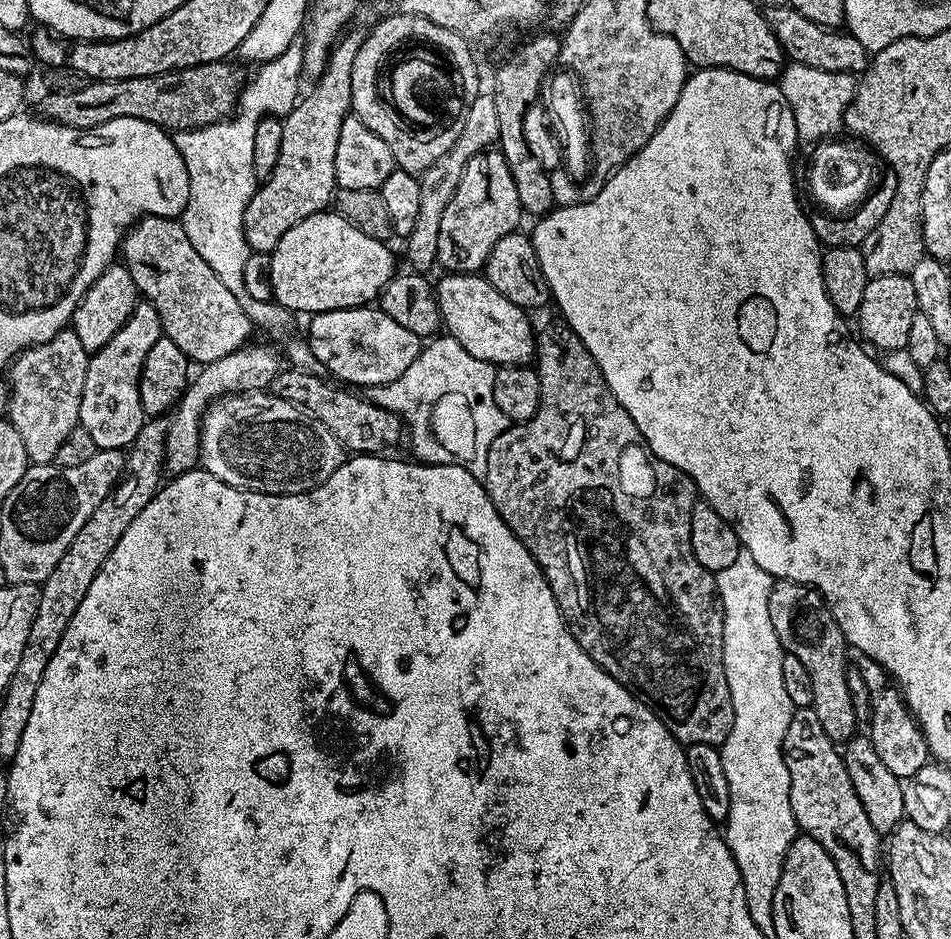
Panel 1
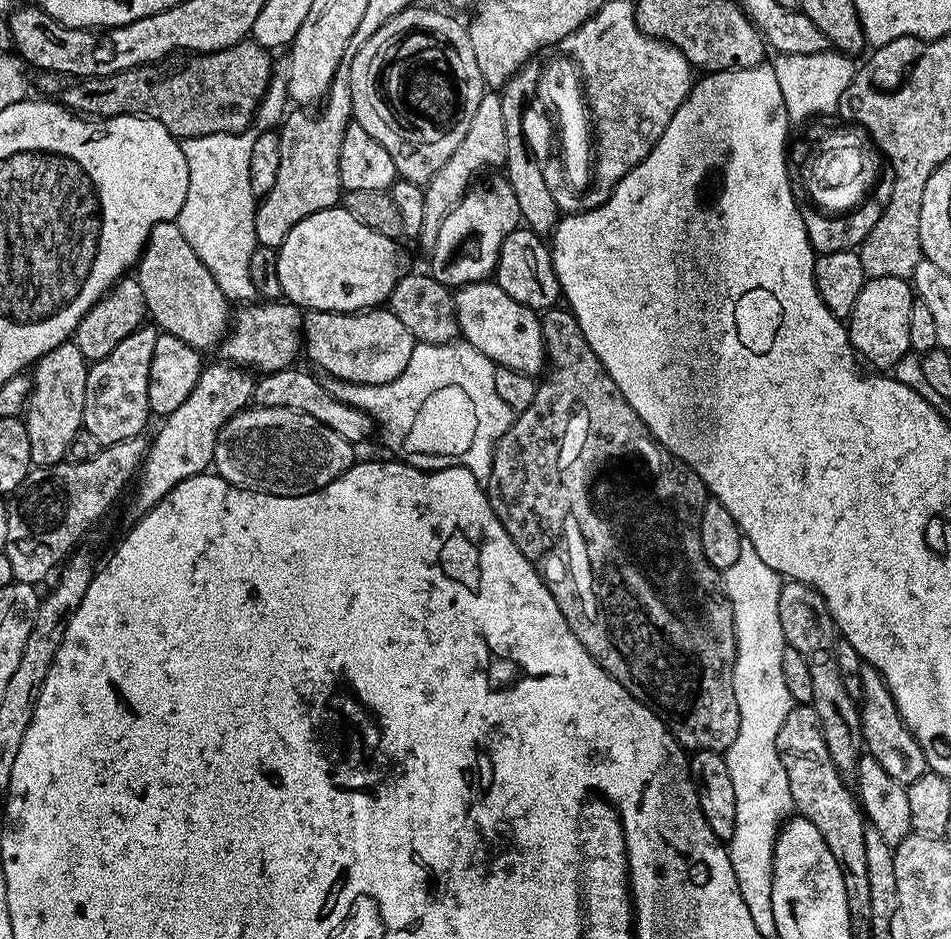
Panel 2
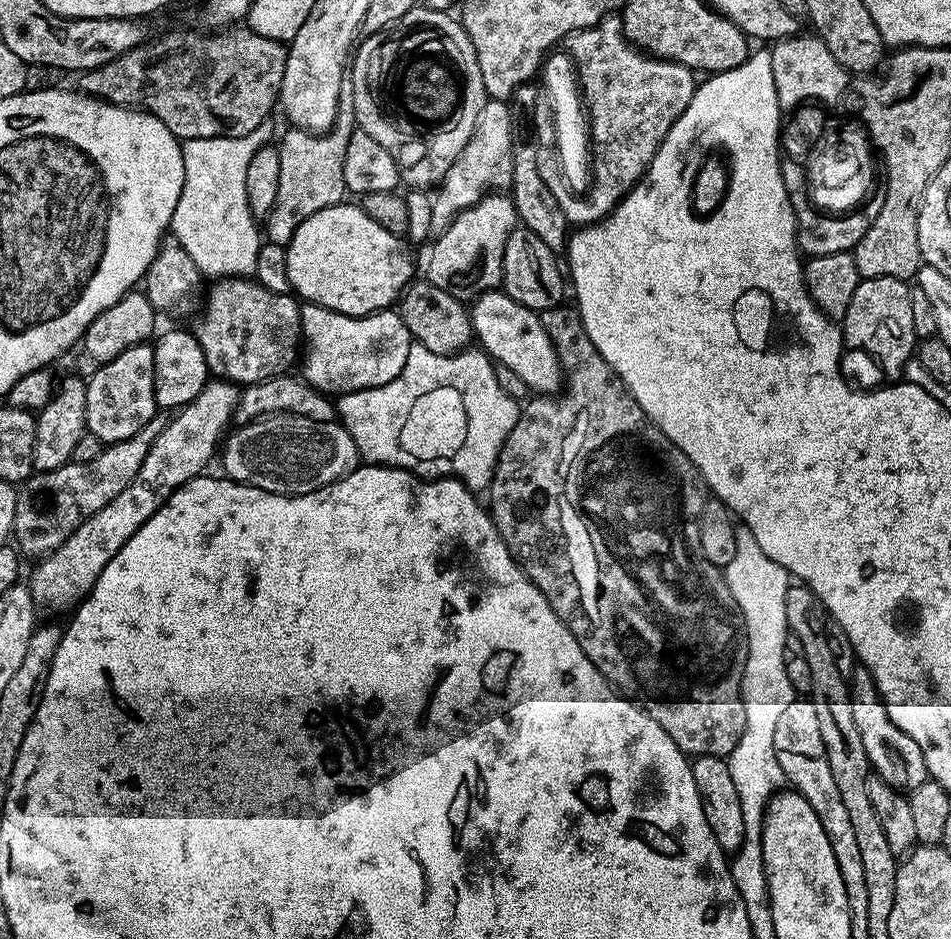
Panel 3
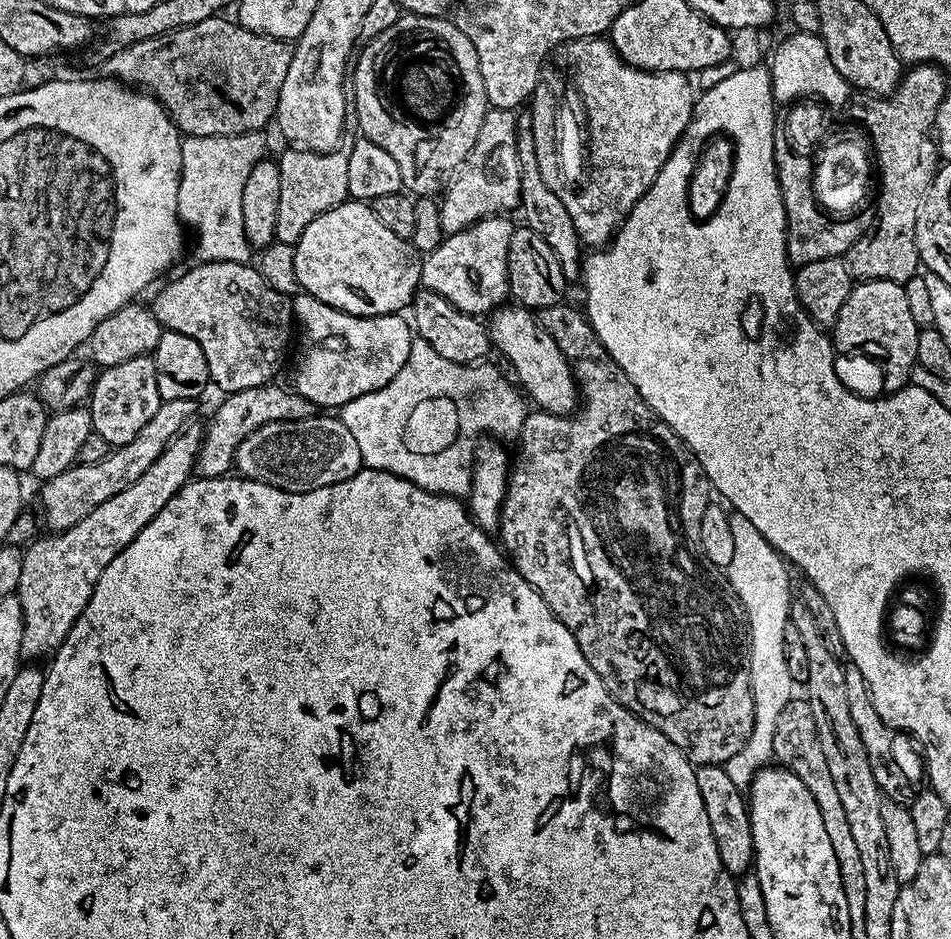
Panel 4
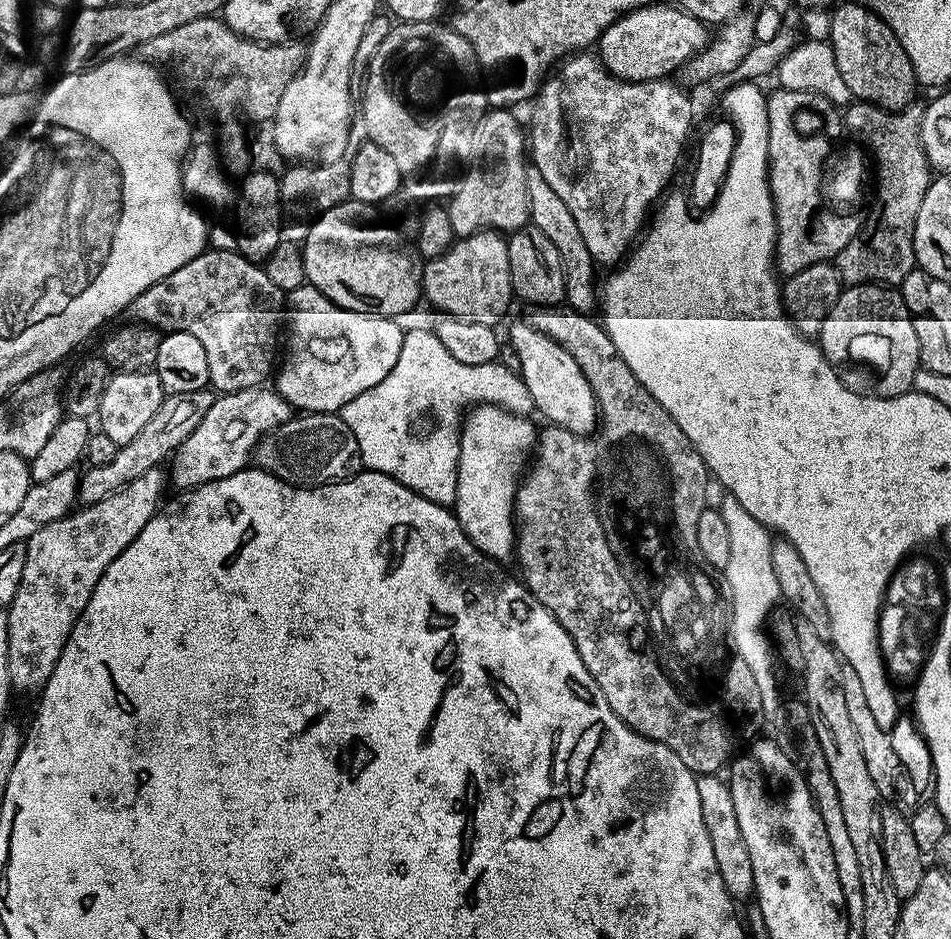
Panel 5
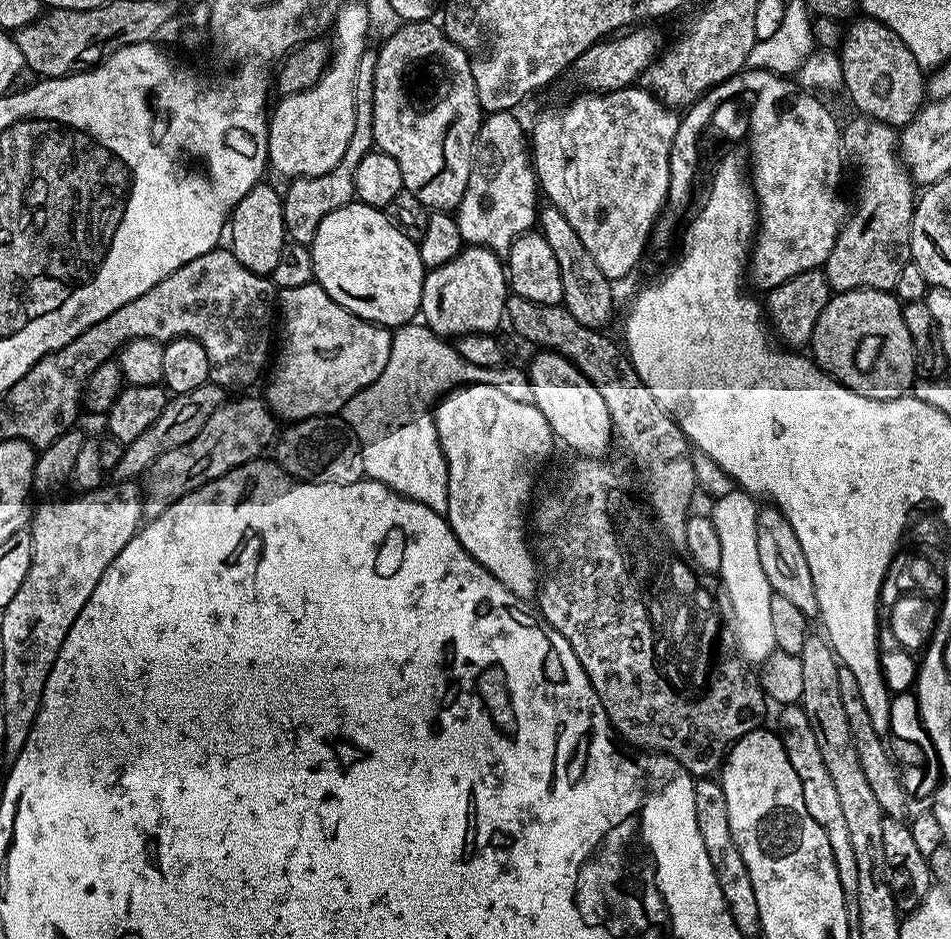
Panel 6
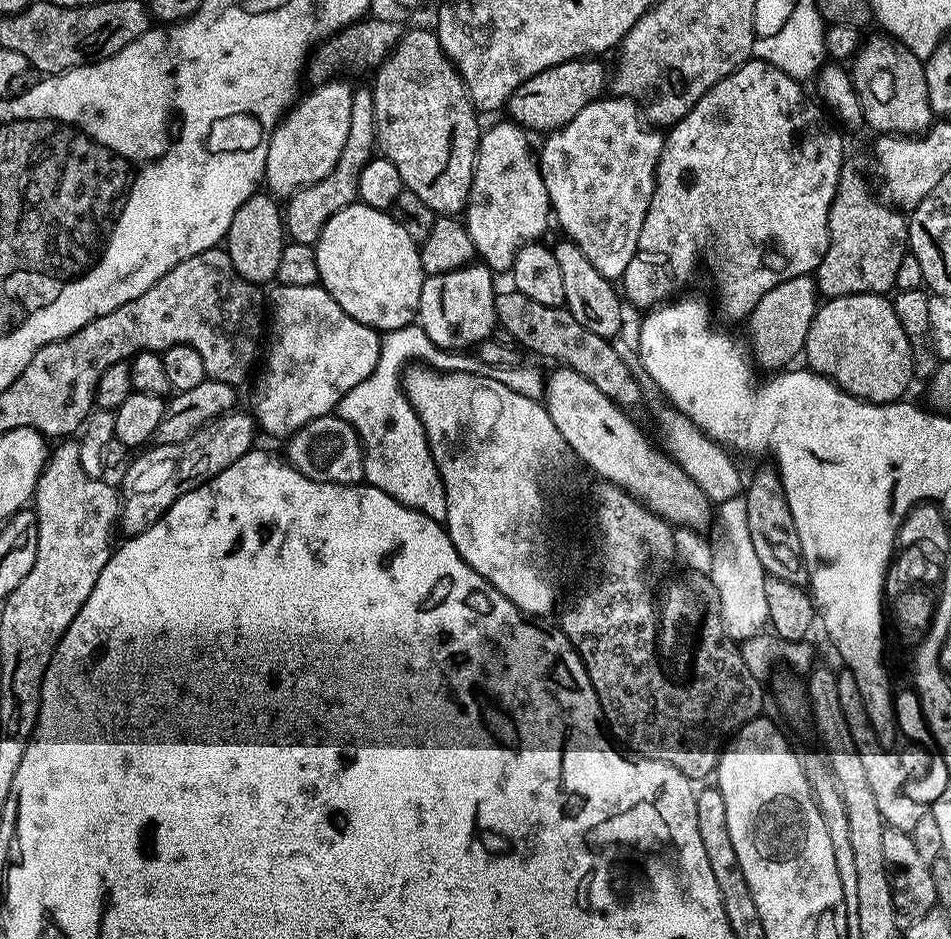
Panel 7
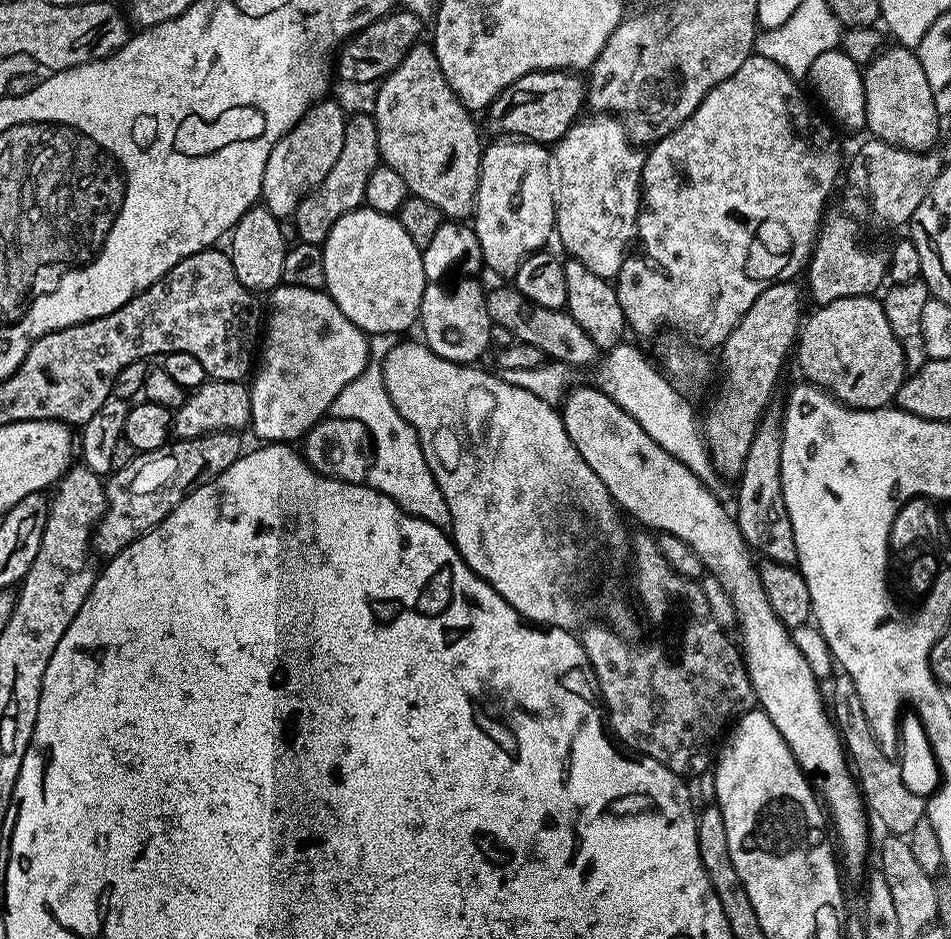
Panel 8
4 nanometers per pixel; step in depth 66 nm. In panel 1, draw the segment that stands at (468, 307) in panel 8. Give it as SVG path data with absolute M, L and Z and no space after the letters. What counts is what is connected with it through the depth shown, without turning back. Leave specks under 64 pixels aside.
M498 150L474 154L474 158L466 162L466 170L462 170L462 182L458 182L458 190L454 190L454 198L450 198L450 206L446 206L442 214L442 226L438 230L436 264L444 267L443 271L448 274L479 273L486 258L490 258L490 250L494 250L498 238L506 238L506 234L521 227L520 216L522 217L522 209L518 202L518 189L514 187L514 178L510 178L510 166L506 166L506 158Z

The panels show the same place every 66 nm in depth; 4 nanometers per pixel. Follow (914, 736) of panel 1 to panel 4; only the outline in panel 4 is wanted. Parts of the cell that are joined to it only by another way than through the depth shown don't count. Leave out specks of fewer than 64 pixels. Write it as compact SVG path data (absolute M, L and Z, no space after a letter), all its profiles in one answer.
M850 662L845 663L844 673L846 674L846 699L850 705L850 718L866 746L866 754L870 758L870 770L874 770L874 782L878 782L881 793L887 799L899 804L908 804L915 798L916 793L921 791L922 784L916 781L915 776L904 766L899 754L896 753L897 733L890 726L886 726L886 722L882 722L882 718L878 715L878 710L874 710L870 690L858 666Z

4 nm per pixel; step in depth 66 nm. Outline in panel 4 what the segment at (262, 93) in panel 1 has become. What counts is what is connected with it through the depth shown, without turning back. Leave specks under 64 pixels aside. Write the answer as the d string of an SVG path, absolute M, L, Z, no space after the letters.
M265 131L248 132L236 136L187 136L180 146L180 178L178 188L177 216L183 225L196 228L196 258L206 261L242 261L247 263L252 249L246 242L243 229L242 191L247 175L267 155L268 135Z

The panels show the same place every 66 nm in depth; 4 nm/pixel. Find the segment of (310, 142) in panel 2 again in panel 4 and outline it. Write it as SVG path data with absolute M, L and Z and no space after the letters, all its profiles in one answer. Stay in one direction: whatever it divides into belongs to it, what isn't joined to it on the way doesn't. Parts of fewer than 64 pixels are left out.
M348 130L341 138L340 145L329 152L308 152L304 148L292 146L287 149L289 152L278 156L282 191L278 194L278 222L274 222L275 240L296 245L298 238L302 238L302 230L306 230L306 226L310 226L314 218L326 214L349 199L350 150L356 139L357 133Z

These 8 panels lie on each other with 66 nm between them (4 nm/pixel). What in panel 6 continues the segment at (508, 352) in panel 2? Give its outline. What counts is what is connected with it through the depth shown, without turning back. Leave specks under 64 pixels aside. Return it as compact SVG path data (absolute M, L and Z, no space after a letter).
M540 350L535 353L532 365L527 365L528 381L534 390L534 404L542 410L542 418L550 422L550 430L557 441L569 444L584 458L600 458L611 444L614 444L614 429L610 410L602 402L602 394L580 370L559 352Z

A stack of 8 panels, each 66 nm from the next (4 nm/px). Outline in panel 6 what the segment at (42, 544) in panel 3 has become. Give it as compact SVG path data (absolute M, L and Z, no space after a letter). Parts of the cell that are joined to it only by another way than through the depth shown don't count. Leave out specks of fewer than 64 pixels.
M211 382L198 386L198 390L175 393L162 410L162 414L158 414L158 422L154 422L154 426L149 426L144 433L138 434L134 442L124 445L122 460L114 471L114 476L117 476L115 479L120 482L132 482L135 481L135 476L143 477L148 467L158 462L158 458L162 458L166 450L178 450L178 446L186 446L190 438L198 438L210 414L214 414L214 410L218 410L225 402L225 389Z

